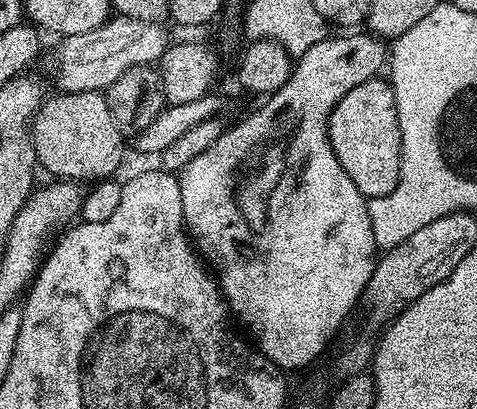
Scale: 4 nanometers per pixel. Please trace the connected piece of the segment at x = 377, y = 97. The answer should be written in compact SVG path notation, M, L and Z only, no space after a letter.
M378 76L351 88L329 117L329 143L343 164L343 172L355 180L355 188L366 199L387 196L399 184L401 171L401 137L399 116L393 88L384 77Z

